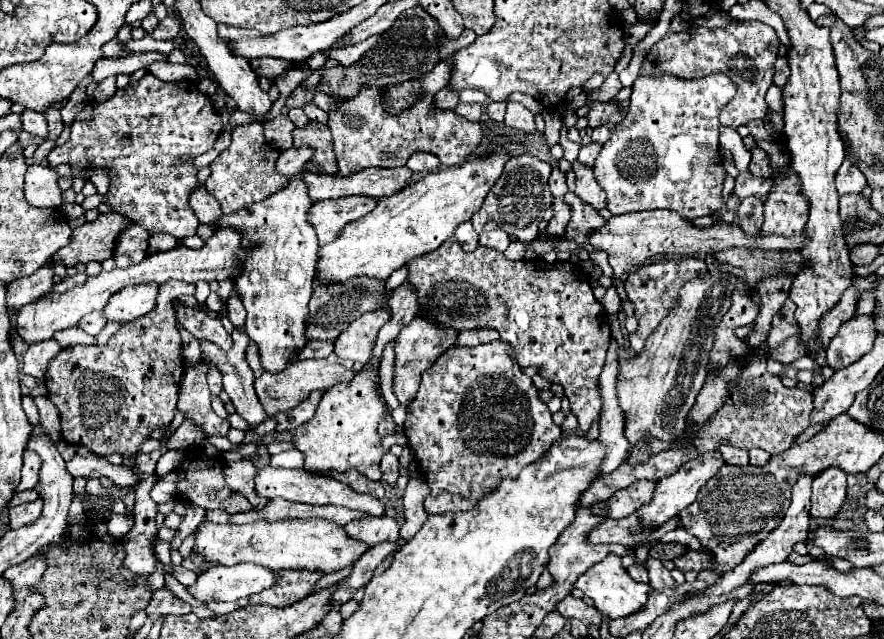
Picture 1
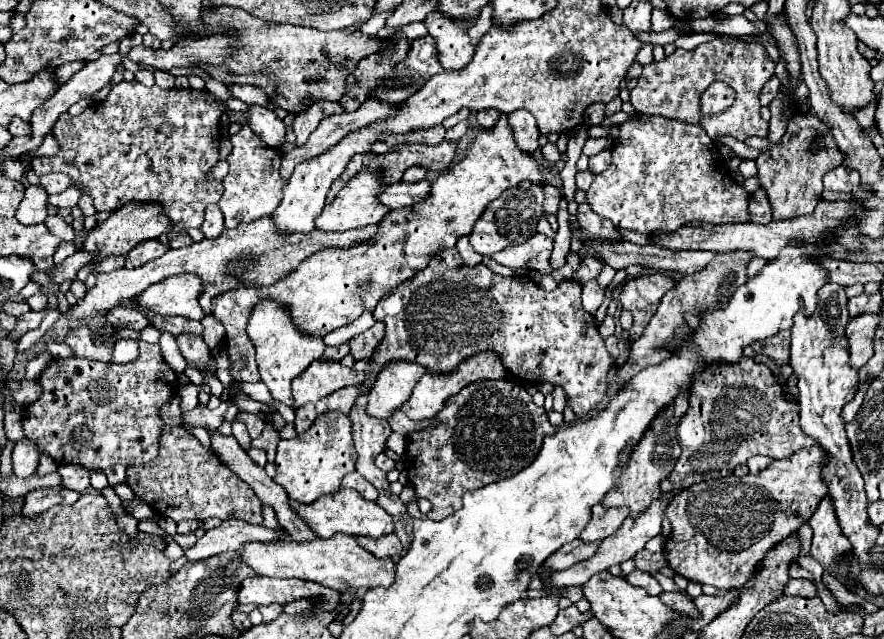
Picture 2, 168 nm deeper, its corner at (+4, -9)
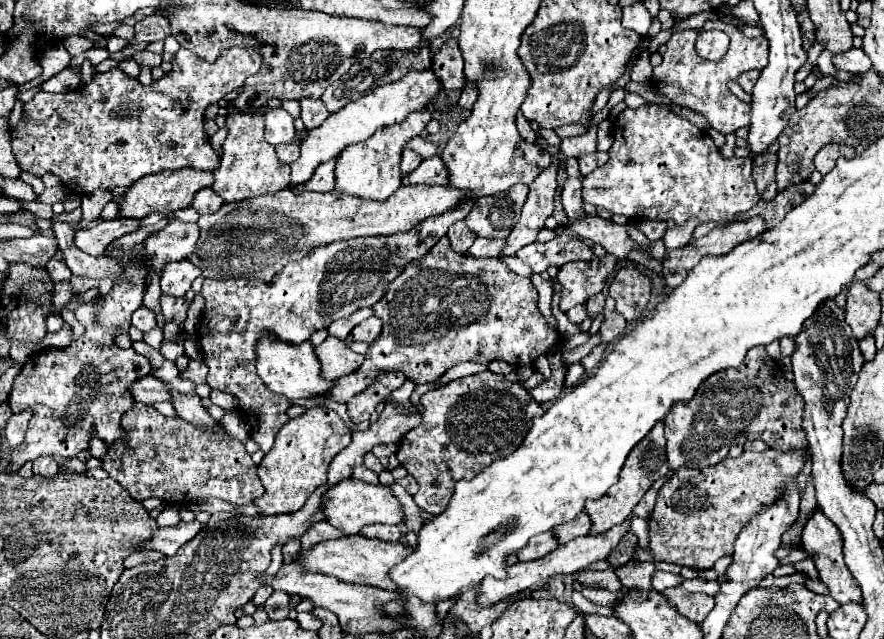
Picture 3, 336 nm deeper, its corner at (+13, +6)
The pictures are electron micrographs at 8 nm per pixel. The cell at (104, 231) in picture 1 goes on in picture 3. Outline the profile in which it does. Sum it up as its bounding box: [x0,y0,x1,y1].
[118,168,214,220]

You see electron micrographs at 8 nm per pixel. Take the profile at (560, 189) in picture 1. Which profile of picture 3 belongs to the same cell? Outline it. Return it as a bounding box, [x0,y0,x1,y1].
[500,166,556,256]

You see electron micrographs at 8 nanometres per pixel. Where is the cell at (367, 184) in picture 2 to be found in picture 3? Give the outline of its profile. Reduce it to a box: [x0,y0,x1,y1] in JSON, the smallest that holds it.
[334,110,432,202]

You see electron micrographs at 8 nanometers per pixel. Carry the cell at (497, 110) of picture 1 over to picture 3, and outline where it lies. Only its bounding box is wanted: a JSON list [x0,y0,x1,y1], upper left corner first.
[458,84,478,110]

